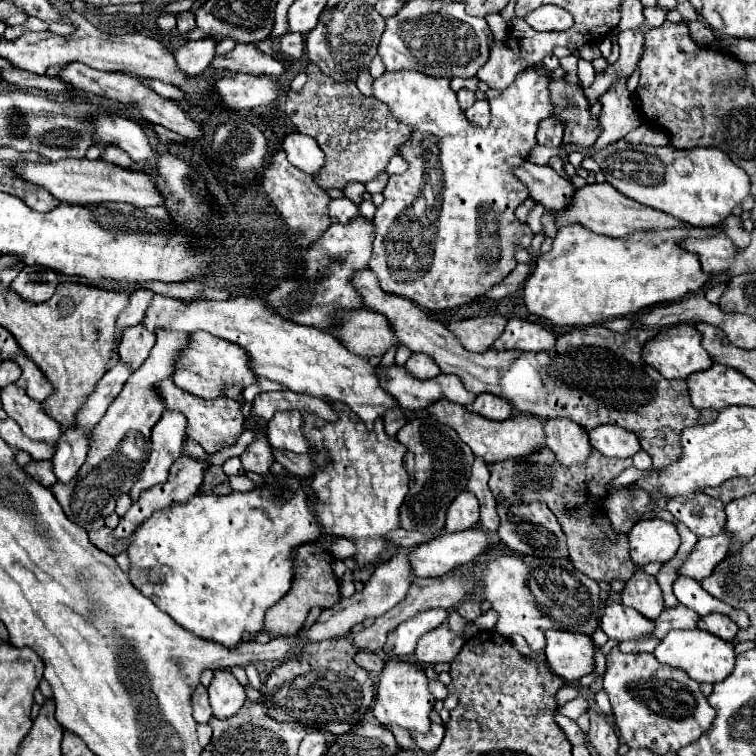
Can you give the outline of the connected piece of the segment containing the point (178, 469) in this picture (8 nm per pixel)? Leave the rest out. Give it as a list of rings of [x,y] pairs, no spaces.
[[[192,457],[180,459],[180,463],[176,463],[176,467],[172,467],[170,477],[168,477],[168,481],[166,481],[164,485],[154,485],[152,489],[144,491],[144,493],[140,495],[140,499],[136,499],[136,501],[132,503],[132,507],[128,509],[128,513],[126,513],[124,517],[120,517],[120,523],[118,523],[118,527],[114,529],[114,535],[116,535],[116,537],[128,537],[130,531],[134,531],[134,527],[140,525],[140,523],[144,523],[146,519],[150,519],[154,511],[162,511],[162,509],[166,509],[166,507],[174,507],[174,505],[178,505],[178,503],[186,503],[190,497],[196,495],[196,489],[200,489],[200,485],[202,485],[202,475],[204,475],[206,469],[208,469],[208,463],[196,461],[196,459],[192,459]]]

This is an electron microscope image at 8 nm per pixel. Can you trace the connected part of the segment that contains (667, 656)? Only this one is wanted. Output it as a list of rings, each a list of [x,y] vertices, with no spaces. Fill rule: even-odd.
[[[692,629],[692,631],[670,631],[660,645],[654,649],[654,657],[670,667],[682,669],[696,683],[718,683],[734,669],[734,645],[718,639],[712,633]]]

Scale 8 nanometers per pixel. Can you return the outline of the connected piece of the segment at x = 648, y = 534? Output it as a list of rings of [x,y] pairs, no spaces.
[[[642,519],[628,531],[630,557],[636,565],[666,563],[670,561],[680,545],[680,537],[672,523],[662,519]]]

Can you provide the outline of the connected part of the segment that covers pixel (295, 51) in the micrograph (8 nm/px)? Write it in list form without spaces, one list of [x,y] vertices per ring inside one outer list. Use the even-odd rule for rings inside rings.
[[[284,33],[278,39],[278,51],[282,55],[290,55],[292,59],[300,59],[304,53],[304,39],[300,33]]]

